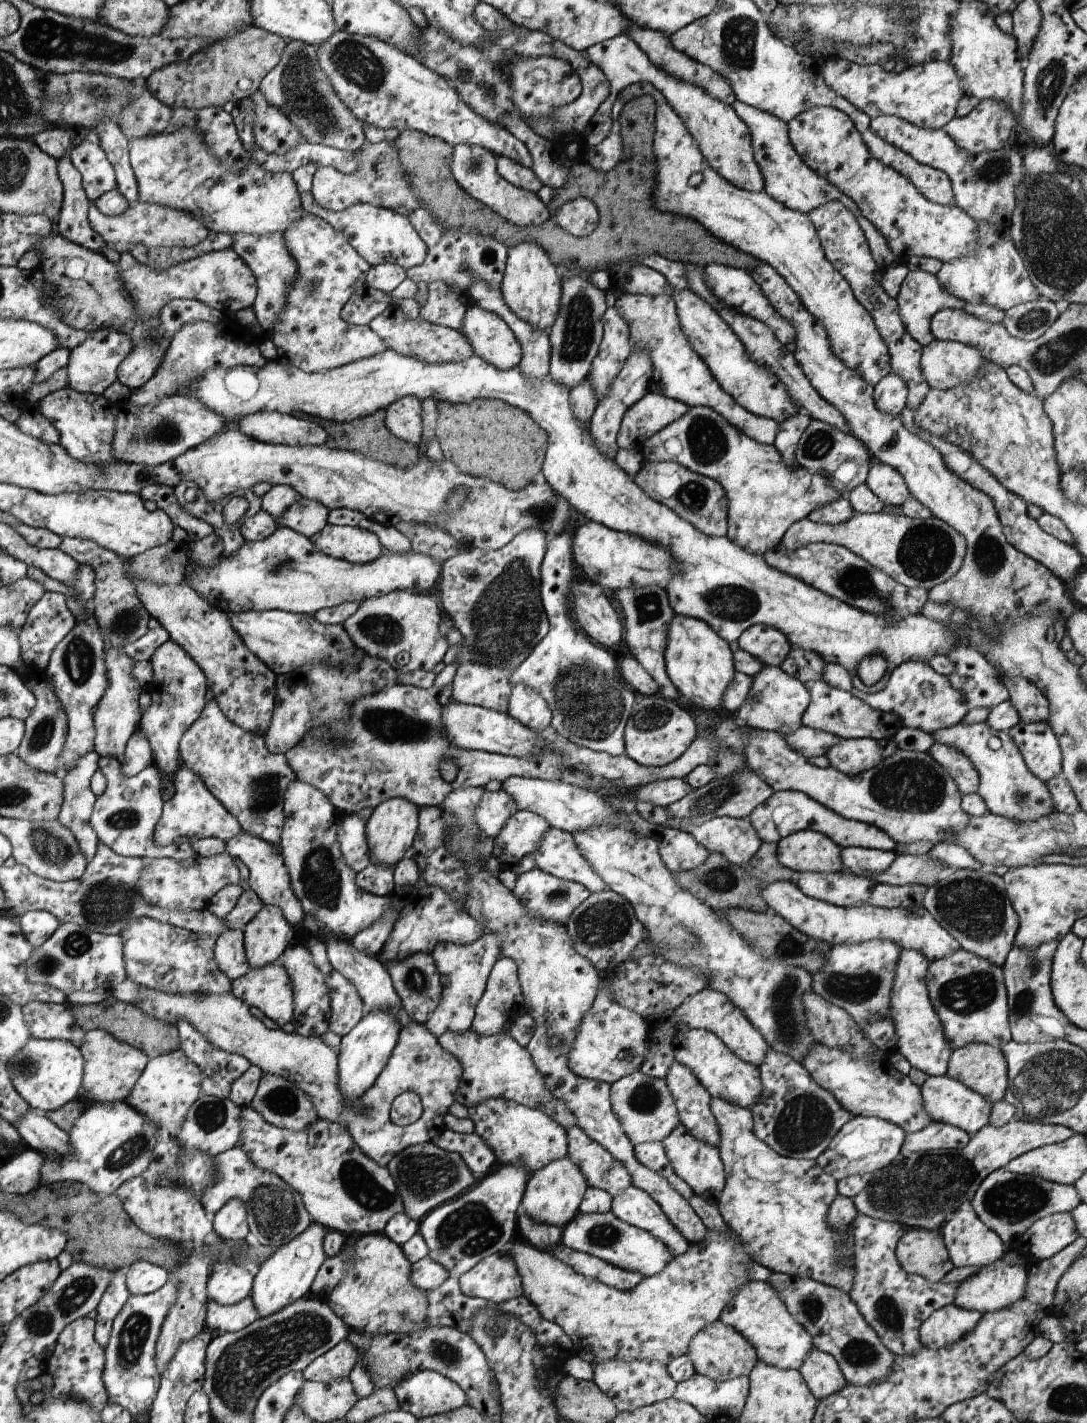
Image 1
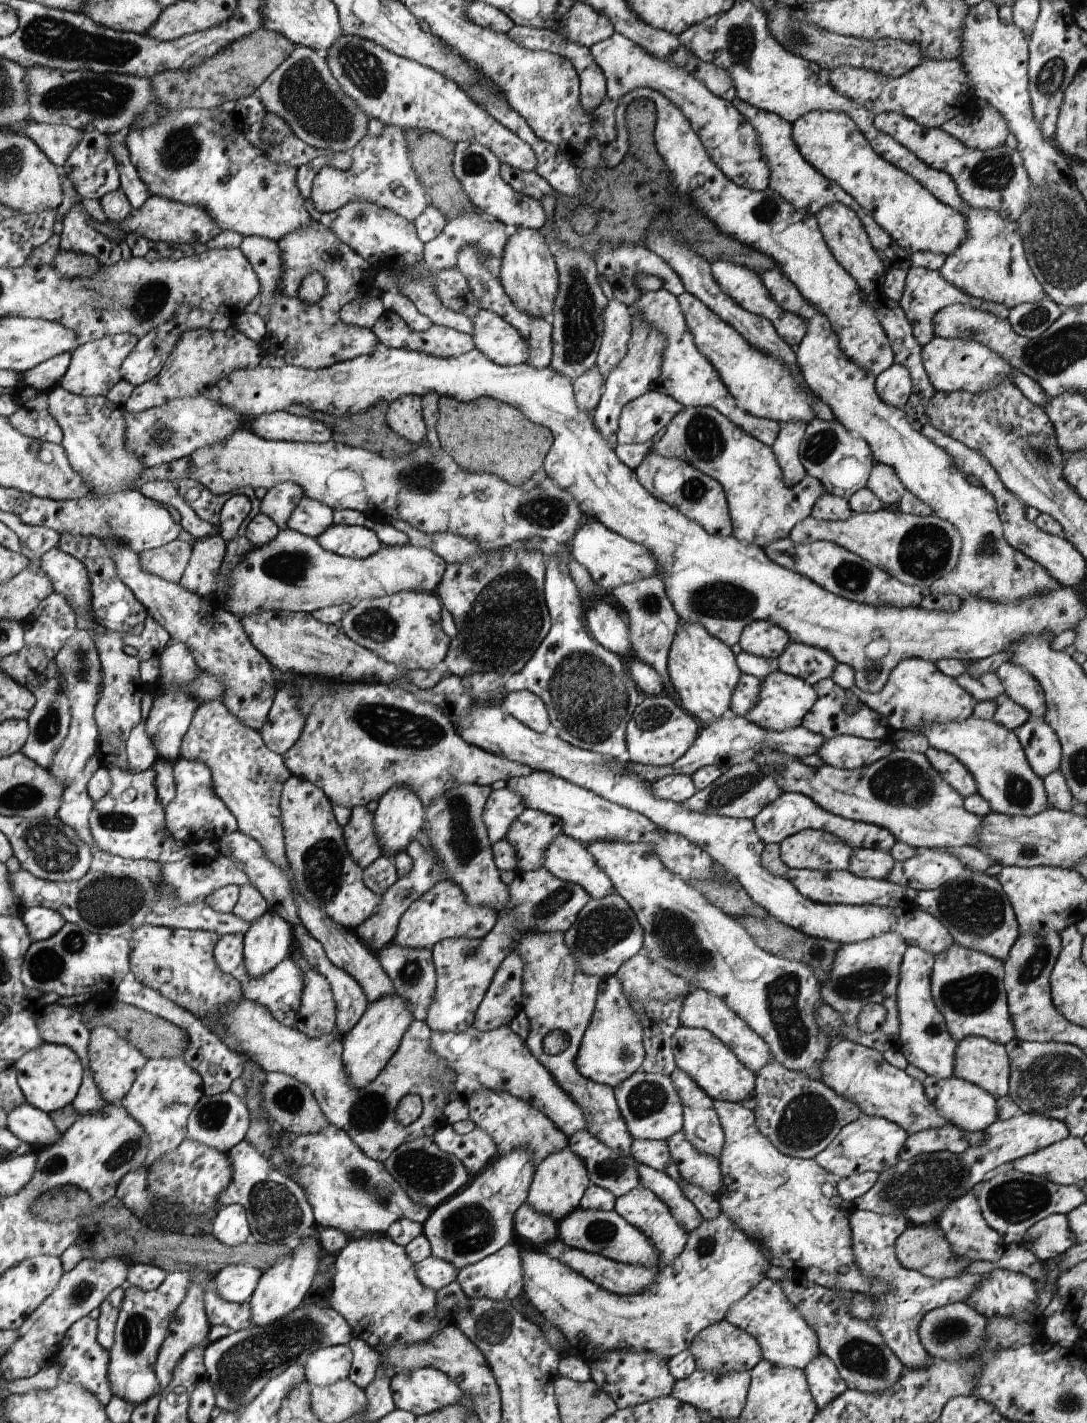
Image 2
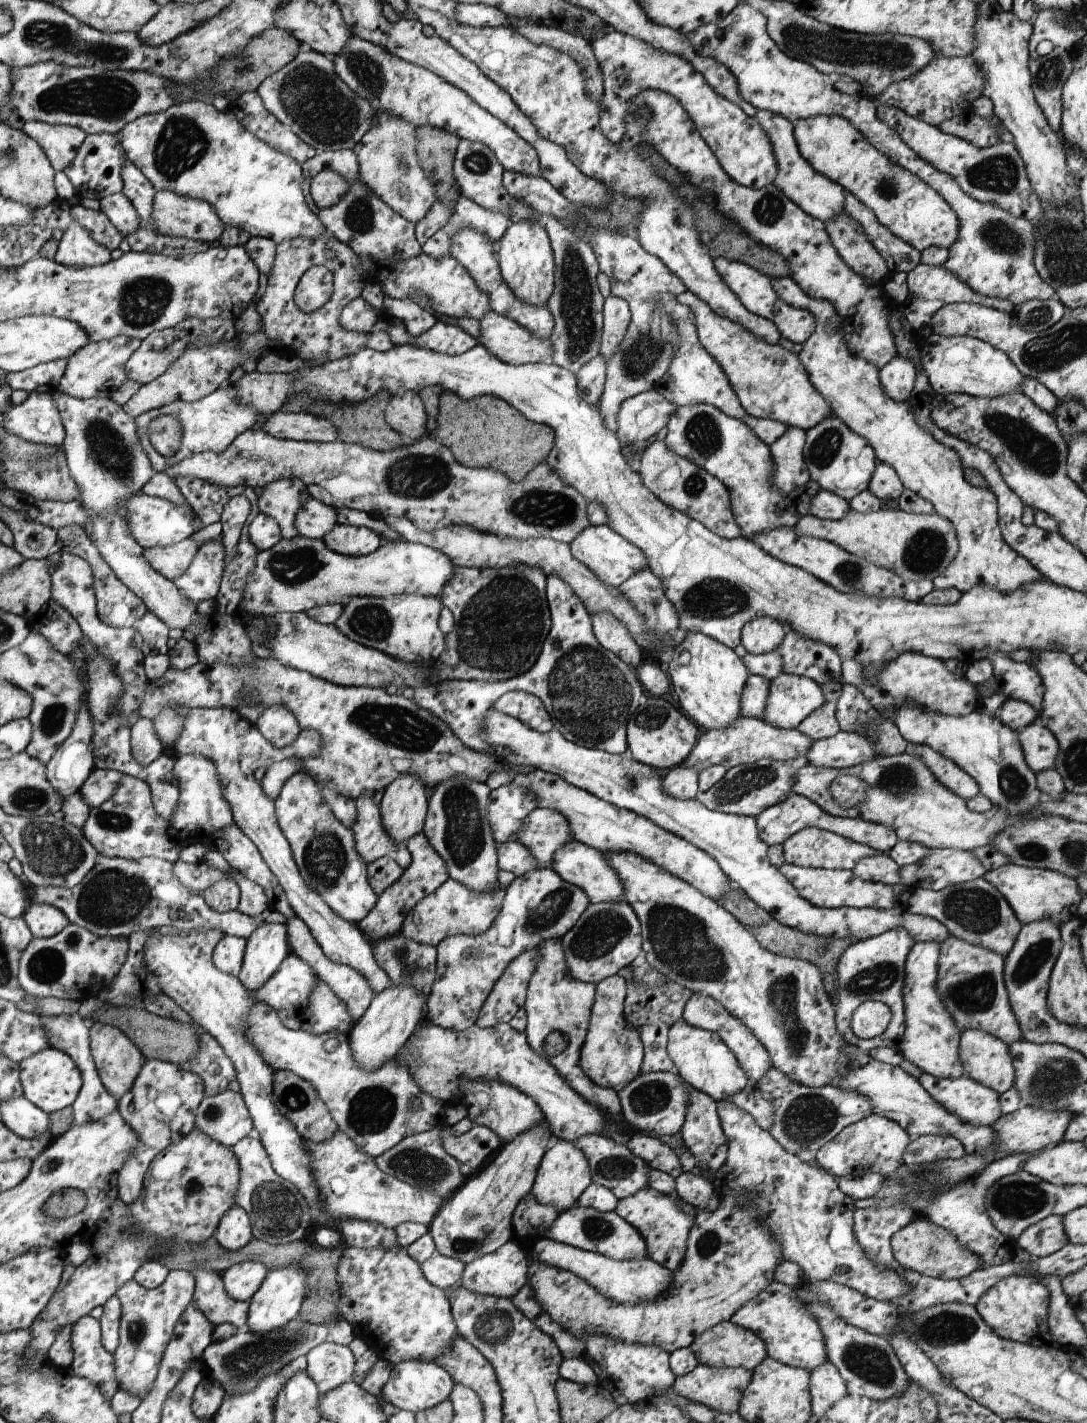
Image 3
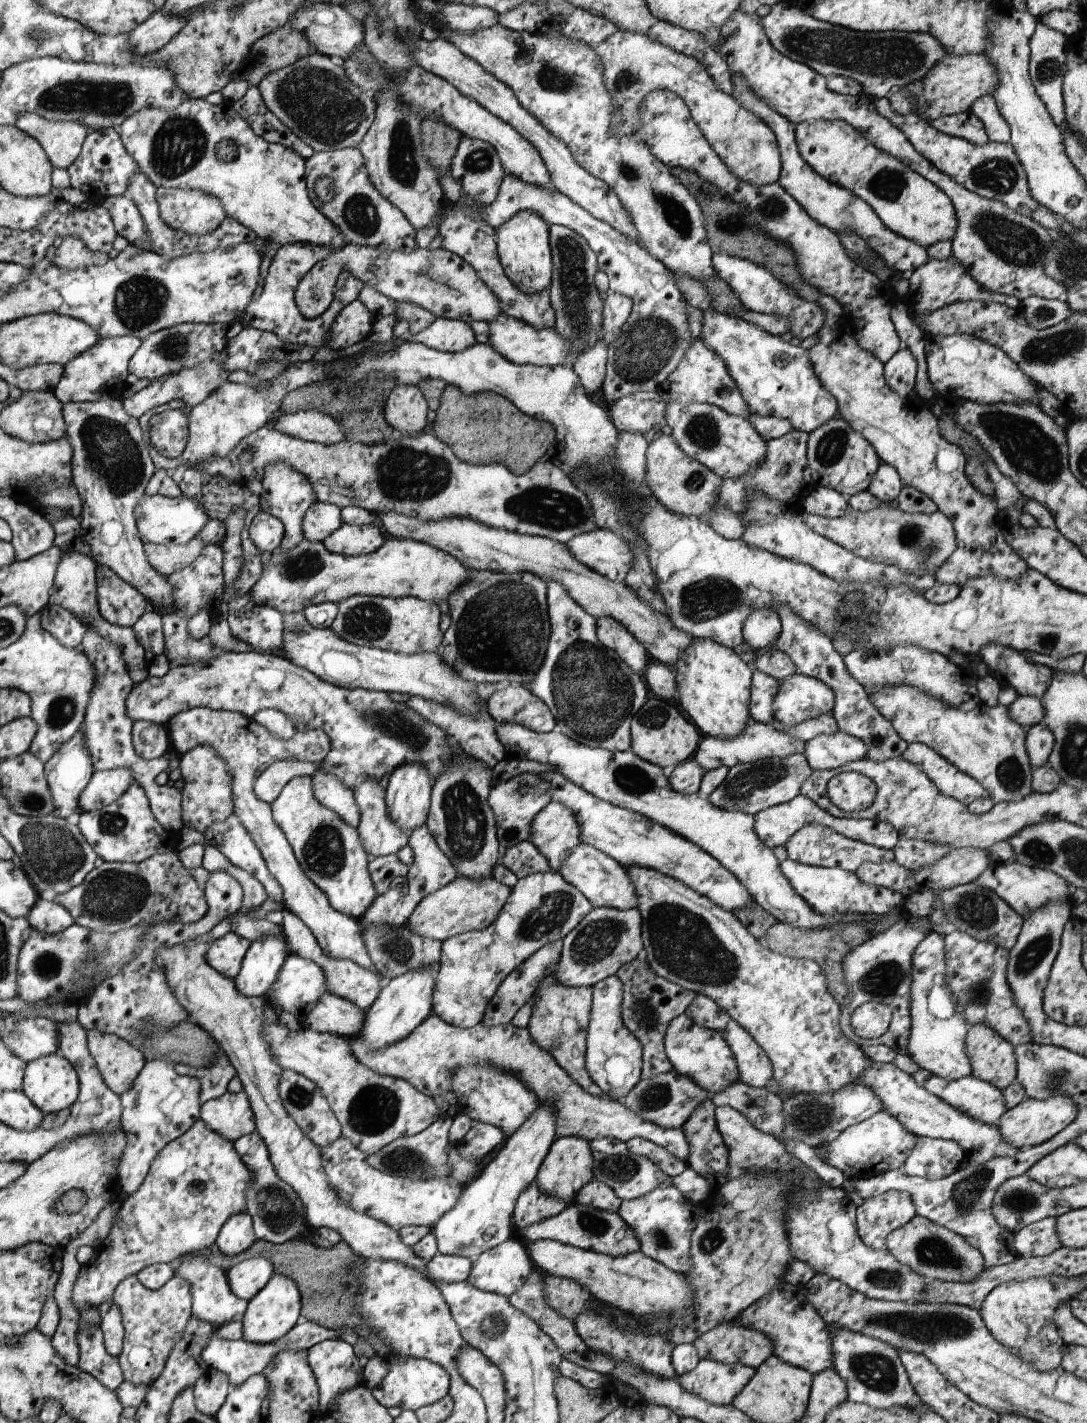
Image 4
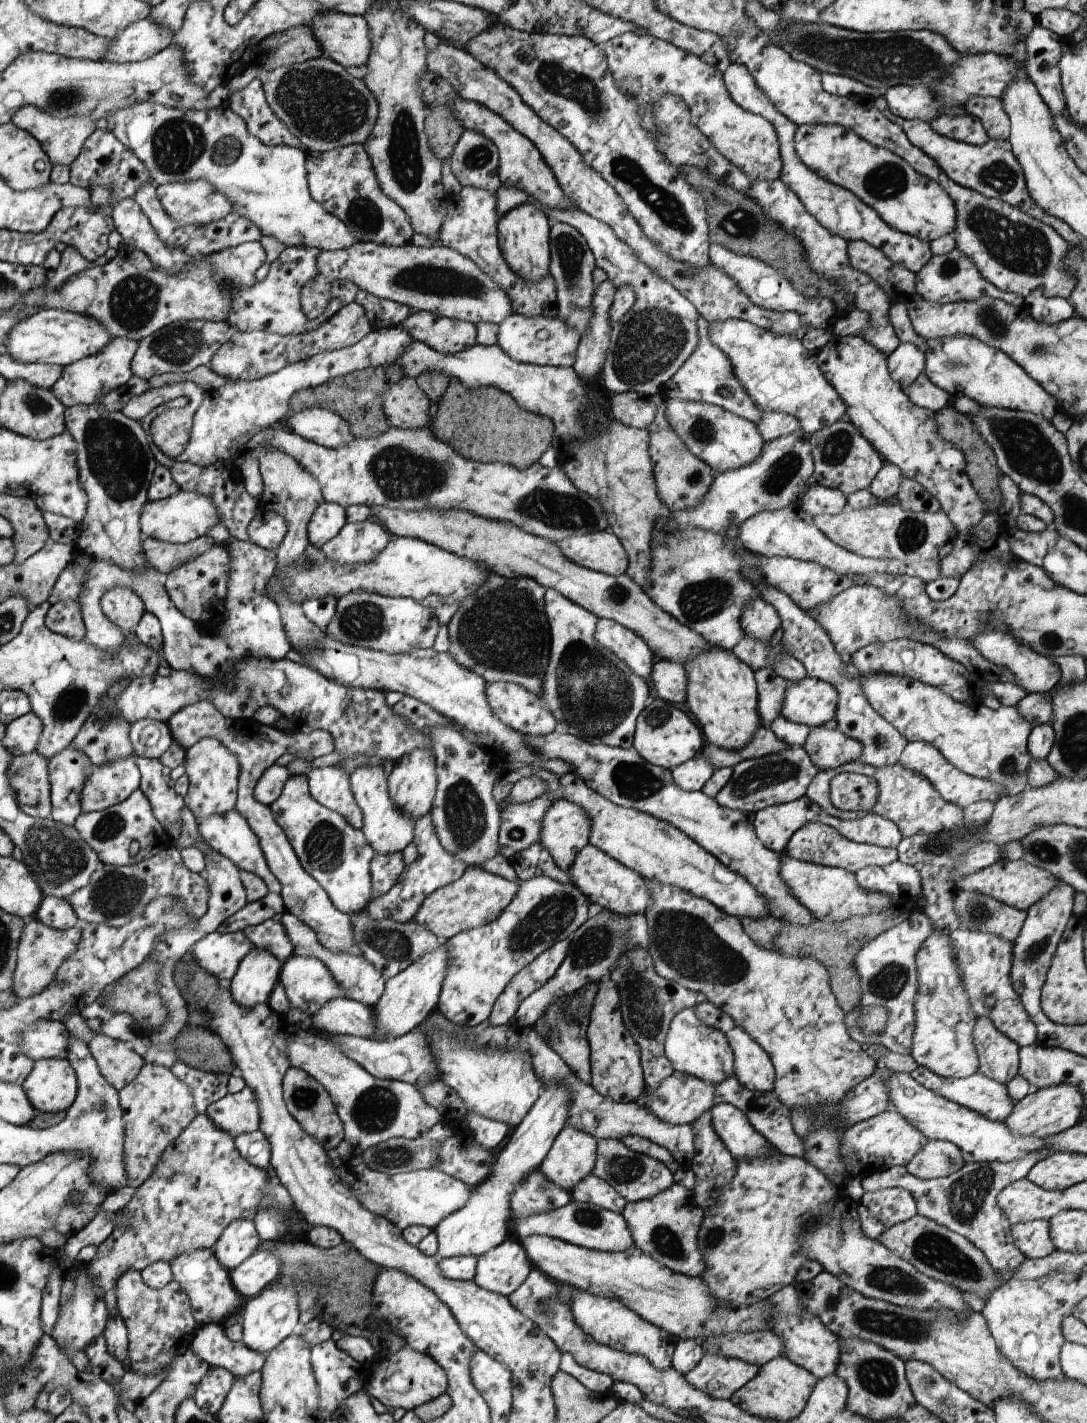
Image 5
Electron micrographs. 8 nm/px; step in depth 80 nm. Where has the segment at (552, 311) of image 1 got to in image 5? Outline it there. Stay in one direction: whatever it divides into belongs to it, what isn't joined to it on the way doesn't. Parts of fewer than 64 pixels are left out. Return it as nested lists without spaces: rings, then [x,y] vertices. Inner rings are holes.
[[[529,203],[517,206],[498,219],[497,237],[505,261],[516,274],[530,283],[541,281],[549,275],[551,230],[544,210]]]

